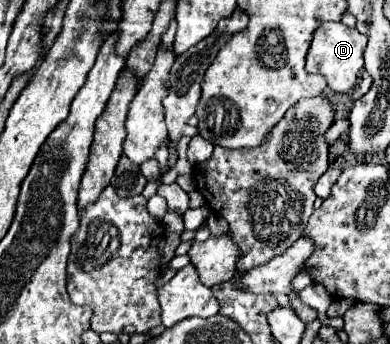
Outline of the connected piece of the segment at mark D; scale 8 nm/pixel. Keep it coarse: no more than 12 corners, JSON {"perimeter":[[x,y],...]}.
{"perimeter":[[342,22],[314,32],[306,72],[348,92],[368,38]]}

